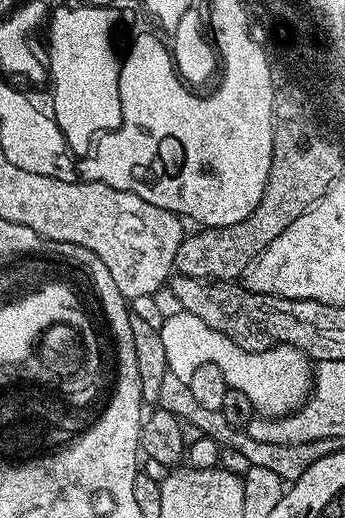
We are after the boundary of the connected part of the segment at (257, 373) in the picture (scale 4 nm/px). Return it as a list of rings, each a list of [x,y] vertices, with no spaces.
[[[185,311],[163,318],[159,329],[162,347],[166,349],[168,370],[174,374],[174,378],[182,378],[187,381],[190,374],[194,374],[194,370],[198,370],[198,366],[203,364],[218,366],[218,370],[222,370],[222,378],[226,378],[228,387],[242,390],[242,394],[246,394],[246,398],[250,398],[253,413],[259,414],[261,417],[275,418],[296,411],[308,399],[308,394],[312,391],[313,365],[310,363],[309,357],[294,346],[276,344],[273,348],[267,348],[261,352],[242,350],[242,346],[230,342],[230,338],[226,338],[226,334],[206,326],[206,322],[202,322],[202,318],[194,318],[194,314]]]

